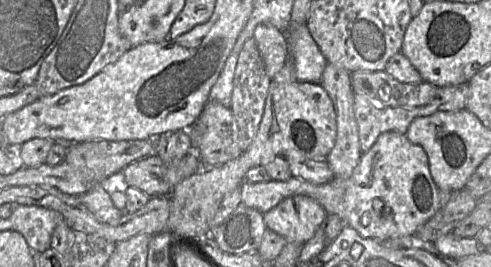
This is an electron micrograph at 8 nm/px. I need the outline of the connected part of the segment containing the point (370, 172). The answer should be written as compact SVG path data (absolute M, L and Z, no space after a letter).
M394 131L382 133L374 145L361 154L351 176L346 179L333 178L326 184L314 184L293 176L287 181L243 181L240 192L241 203L261 213L290 196L312 197L327 215L339 216L361 237L378 241L415 235L418 228L440 209L439 188L431 177L425 150L411 143L405 134Z

